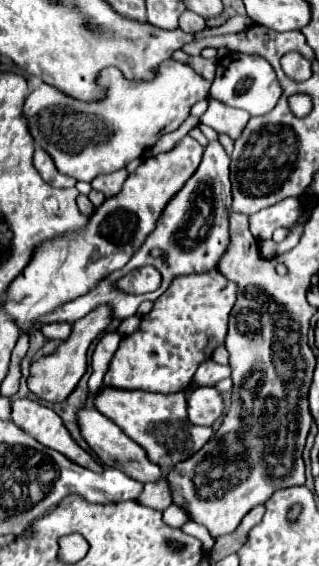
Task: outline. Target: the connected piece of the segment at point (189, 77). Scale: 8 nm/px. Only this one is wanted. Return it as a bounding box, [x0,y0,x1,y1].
[23,59,211,183]

